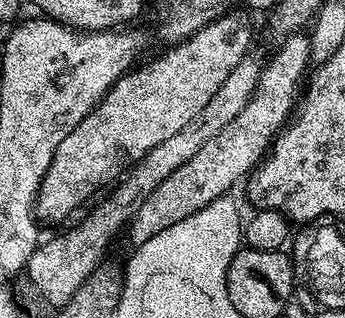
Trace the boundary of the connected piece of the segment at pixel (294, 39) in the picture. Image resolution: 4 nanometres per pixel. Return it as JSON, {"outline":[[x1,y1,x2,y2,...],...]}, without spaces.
{"outline":[[307,32,292,33,283,38,279,45,280,50,261,68,250,103,246,103,242,112,227,127,222,127,222,131,218,131,210,143,205,143,196,154,186,159,186,163,182,163,174,175,162,179,162,183,158,183,158,187,146,195,126,226,129,246,146,243,146,239,158,235,158,231,166,231,166,227,182,223,182,219,202,211,219,197,231,194,231,189,239,181,241,184,264,160,272,142,293,114,302,91,302,82,312,65,312,39]]}

